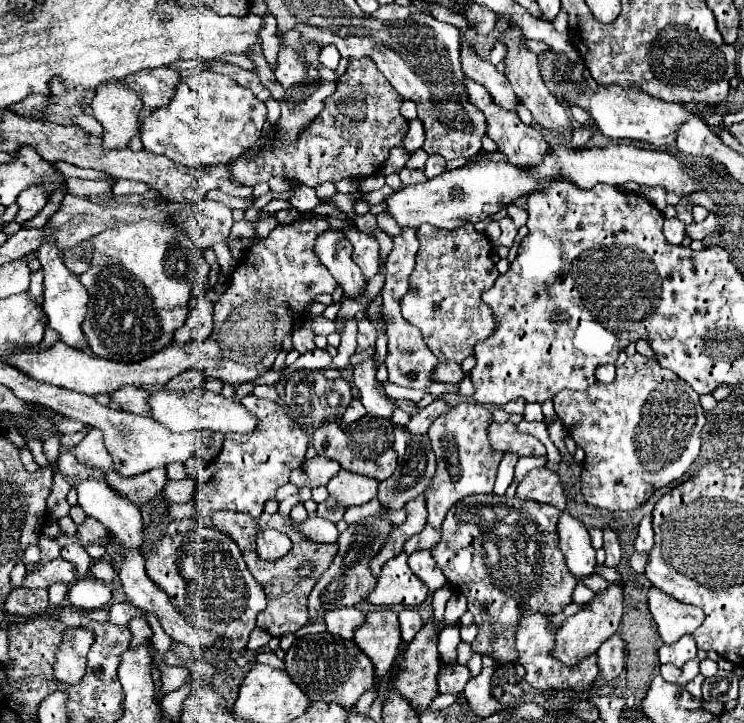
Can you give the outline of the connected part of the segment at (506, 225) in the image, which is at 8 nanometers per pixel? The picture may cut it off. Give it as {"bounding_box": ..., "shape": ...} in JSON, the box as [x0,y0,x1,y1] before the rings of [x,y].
{"bounding_box":[492,216,518,250],"shape":[[[504,216],[504,218],[500,220],[500,230],[502,230],[500,238],[498,238],[498,240],[492,240],[494,250],[500,248],[500,246],[508,246],[508,248],[510,248],[510,246],[514,244],[514,236],[516,236],[516,232],[518,232],[518,228],[514,226],[514,222],[510,222],[508,216]]]}

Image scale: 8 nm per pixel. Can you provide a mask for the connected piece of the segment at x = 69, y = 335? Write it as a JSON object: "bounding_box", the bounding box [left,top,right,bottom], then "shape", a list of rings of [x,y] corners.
{"bounding_box":[36,242,88,350],"shape":[[[44,242],[40,246],[40,250],[36,252],[36,256],[44,270],[44,304],[42,304],[42,308],[48,316],[48,324],[60,334],[60,338],[68,346],[72,346],[72,348],[78,346],[82,350],[88,350],[88,344],[86,344],[86,338],[82,332],[82,320],[84,320],[86,304],[88,304],[86,288],[82,286],[80,278],[64,266],[64,262],[60,258],[60,250],[56,250],[54,242]]]}

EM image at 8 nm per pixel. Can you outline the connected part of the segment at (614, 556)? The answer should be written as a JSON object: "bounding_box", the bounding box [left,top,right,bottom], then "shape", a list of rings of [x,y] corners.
{"bounding_box":[604,530,620,568],"shape":[[[604,530],[604,552],[606,552],[606,566],[616,568],[620,562],[620,542],[616,532]]]}

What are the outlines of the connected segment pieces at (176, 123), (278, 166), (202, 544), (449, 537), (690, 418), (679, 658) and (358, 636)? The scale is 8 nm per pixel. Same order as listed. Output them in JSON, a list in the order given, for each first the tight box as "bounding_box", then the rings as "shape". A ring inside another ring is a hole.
[{"bounding_box":[140,72,266,166],"shape":[[[202,72],[176,86],[172,102],[154,110],[140,124],[140,138],[148,152],[184,166],[226,164],[244,154],[266,124],[266,106],[248,88],[216,72]]]},{"bounding_box":[230,58,408,188],"shape":[[[372,58],[352,60],[346,74],[340,78],[336,92],[324,102],[320,118],[300,134],[298,142],[288,146],[266,144],[258,158],[240,158],[230,166],[230,172],[244,186],[256,186],[274,176],[310,188],[324,182],[338,182],[342,178],[368,178],[382,168],[390,150],[406,136],[408,122],[400,114],[402,102],[404,98],[392,90]],[[312,142],[318,146],[318,156],[312,156]]]},{"bounding_box":[146,530,266,638],"shape":[[[196,530],[162,536],[146,548],[146,574],[170,598],[172,606],[194,626],[228,638],[228,634],[250,634],[256,616],[266,606],[262,586],[248,572],[236,542],[220,530]]]},{"bounding_box":[432,496,578,664],"shape":[[[484,496],[484,502],[470,502],[466,498],[458,502],[444,518],[440,542],[432,546],[432,556],[440,564],[446,580],[468,598],[468,610],[474,614],[474,620],[480,628],[472,650],[480,656],[492,656],[498,664],[516,664],[514,634],[520,624],[520,614],[524,610],[536,610],[540,614],[560,614],[564,606],[572,602],[572,592],[578,580],[568,572],[564,556],[558,548],[558,530],[556,522],[560,510],[548,504],[538,504],[532,500],[508,498],[508,496]]]},{"bounding_box":[552,352,706,512],"shape":[[[638,352],[616,368],[614,382],[596,382],[582,392],[562,390],[552,398],[552,402],[566,432],[574,438],[578,446],[582,446],[586,454],[580,484],[582,496],[590,506],[610,512],[634,510],[650,496],[654,488],[662,488],[674,480],[680,480],[690,464],[698,458],[700,434],[706,424],[700,396],[694,394],[694,390],[676,374],[660,368],[656,360],[638,356]]]},{"bounding_box":[658,634,698,668],"shape":[[[686,634],[678,642],[674,642],[674,644],[664,644],[660,648],[660,652],[658,652],[658,658],[660,658],[662,664],[670,662],[676,668],[682,668],[688,660],[696,658],[696,652],[698,652],[698,648],[696,648],[694,638],[690,634]]]},{"bounding_box":[354,610,402,684],"shape":[[[376,610],[368,612],[366,624],[354,632],[356,646],[372,660],[376,684],[390,670],[396,650],[402,642],[398,616],[394,610]]]}]

